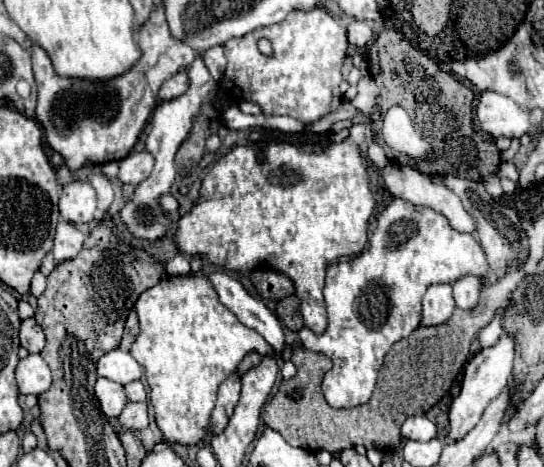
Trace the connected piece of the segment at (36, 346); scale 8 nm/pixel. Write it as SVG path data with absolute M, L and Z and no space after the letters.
M33 317L21 321L21 345L29 351L29 353L41 353L41 349L45 347L45 335L43 329L37 325L37 321Z

